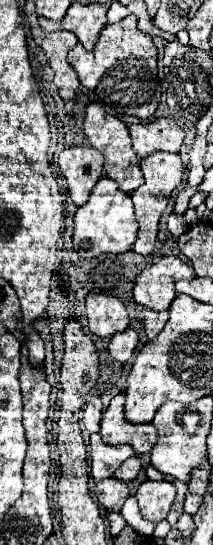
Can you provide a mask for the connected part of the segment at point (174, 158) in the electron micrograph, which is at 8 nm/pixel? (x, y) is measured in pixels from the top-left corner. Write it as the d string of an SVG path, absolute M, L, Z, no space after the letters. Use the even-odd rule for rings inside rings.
M152 153L152 155L148 155L146 159L140 161L140 167L142 167L142 173L144 173L144 185L140 185L132 193L132 201L134 201L134 207L136 207L136 221L138 221L138 227L140 227L136 243L134 243L134 251L140 253L140 255L150 255L152 249L154 249L154 243L156 243L160 215L168 207L170 193L180 185L184 167L182 167L180 155L176 155L176 153Z

